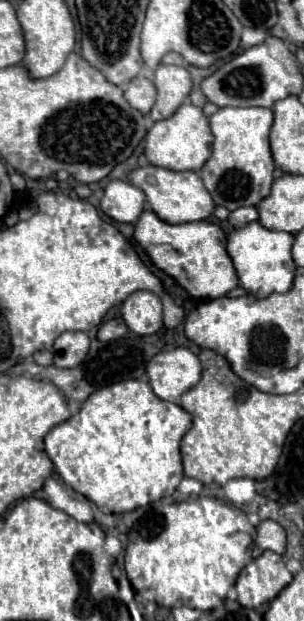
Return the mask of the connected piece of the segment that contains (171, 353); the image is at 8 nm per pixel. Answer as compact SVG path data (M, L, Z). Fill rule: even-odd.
M188 348L158 352L148 362L148 378L154 394L168 402L178 402L180 396L200 380L200 360Z

